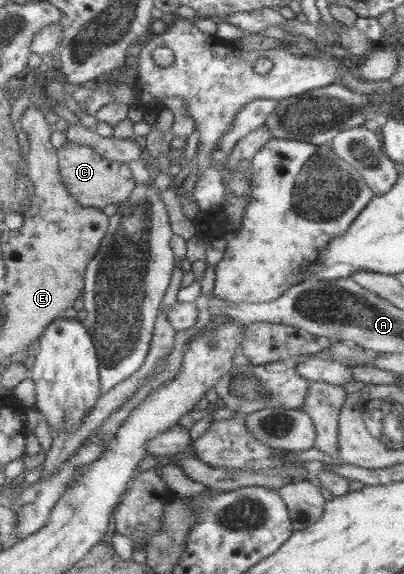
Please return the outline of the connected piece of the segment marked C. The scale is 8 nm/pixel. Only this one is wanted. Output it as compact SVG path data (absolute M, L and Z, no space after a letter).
M67 142L57 154L60 160L60 173L66 189L80 201L84 207L103 209L110 204L122 203L130 200L132 192L136 190L137 183L134 180L132 170L124 162L114 162L110 158L102 158L100 152L96 152L90 146L82 146L76 142Z

